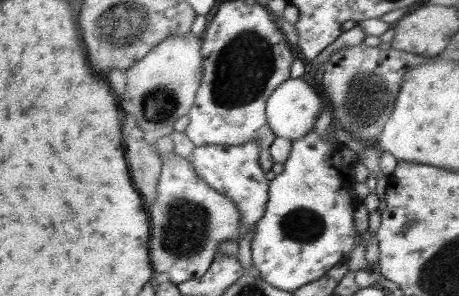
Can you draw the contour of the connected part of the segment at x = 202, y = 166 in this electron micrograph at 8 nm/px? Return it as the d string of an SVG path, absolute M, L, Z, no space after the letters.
M260 140L238 146L206 145L195 147L187 157L196 174L216 192L227 196L238 207L241 227L239 239L262 218L269 197L269 180L259 164Z

